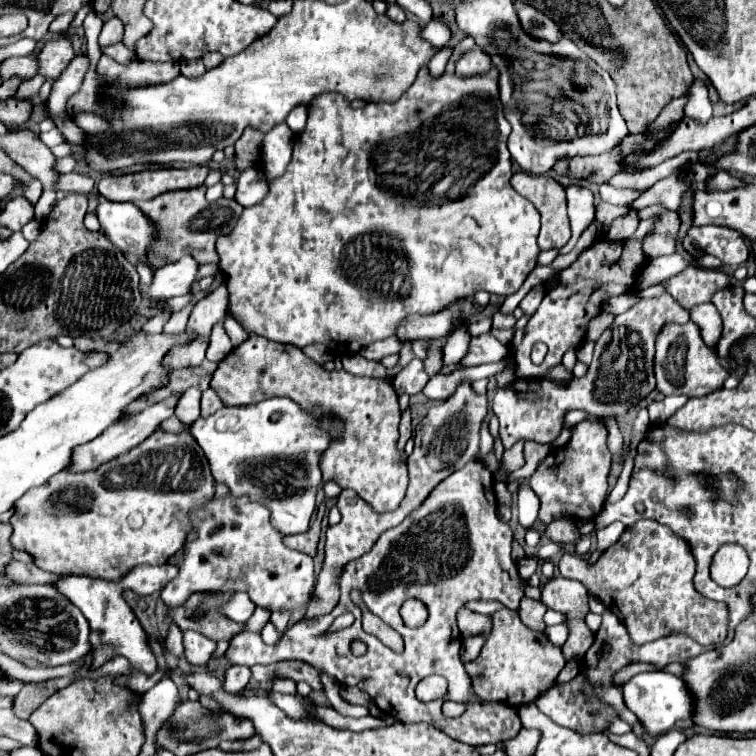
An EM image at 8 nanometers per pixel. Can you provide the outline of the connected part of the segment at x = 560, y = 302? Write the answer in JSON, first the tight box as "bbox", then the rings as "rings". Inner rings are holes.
{"bbox":[512,240,646,378],"rings":[[[596,240],[590,248],[586,248],[574,264],[570,264],[566,270],[558,274],[554,290],[550,290],[548,296],[544,296],[540,308],[534,312],[530,322],[524,328],[516,330],[512,340],[512,358],[516,362],[516,374],[532,378],[544,374],[548,368],[558,366],[568,346],[580,346],[580,342],[586,336],[588,322],[600,312],[600,304],[612,296],[628,292],[634,286],[636,272],[642,268],[644,260],[646,258],[642,252],[642,240]],[[536,342],[544,342],[548,346],[548,354],[540,366],[532,364],[530,360],[530,348]]]}

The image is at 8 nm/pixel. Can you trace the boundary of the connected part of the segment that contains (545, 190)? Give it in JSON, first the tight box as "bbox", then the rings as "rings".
{"bbox":[512,172,570,250],"rings":[[[524,172],[512,176],[512,186],[542,214],[542,230],[538,236],[540,250],[562,248],[570,240],[564,188],[550,176],[530,176]]]}

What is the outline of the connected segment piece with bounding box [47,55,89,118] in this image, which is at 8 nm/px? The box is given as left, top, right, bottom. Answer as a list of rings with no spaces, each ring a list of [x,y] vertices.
[[[77,55],[67,68],[62,72],[57,81],[54,82],[51,92],[48,97],[48,116],[55,117],[66,110],[66,102],[68,98],[78,92],[82,78],[88,71],[89,62],[79,62],[79,58],[84,58]]]

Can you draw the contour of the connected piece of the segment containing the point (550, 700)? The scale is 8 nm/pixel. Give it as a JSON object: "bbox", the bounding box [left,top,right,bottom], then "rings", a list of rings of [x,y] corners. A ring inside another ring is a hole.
{"bbox":[536,676,616,734],"rings":[[[576,676],[570,682],[562,682],[556,684],[554,688],[550,688],[548,692],[544,692],[538,700],[536,706],[542,714],[546,714],[550,720],[554,720],[554,724],[562,724],[570,730],[582,732],[582,734],[590,734],[590,732],[600,732],[602,728],[606,728],[612,720],[616,720],[616,712],[610,706],[604,706],[596,694],[592,692],[592,688],[586,684],[586,680],[582,676]]]}

